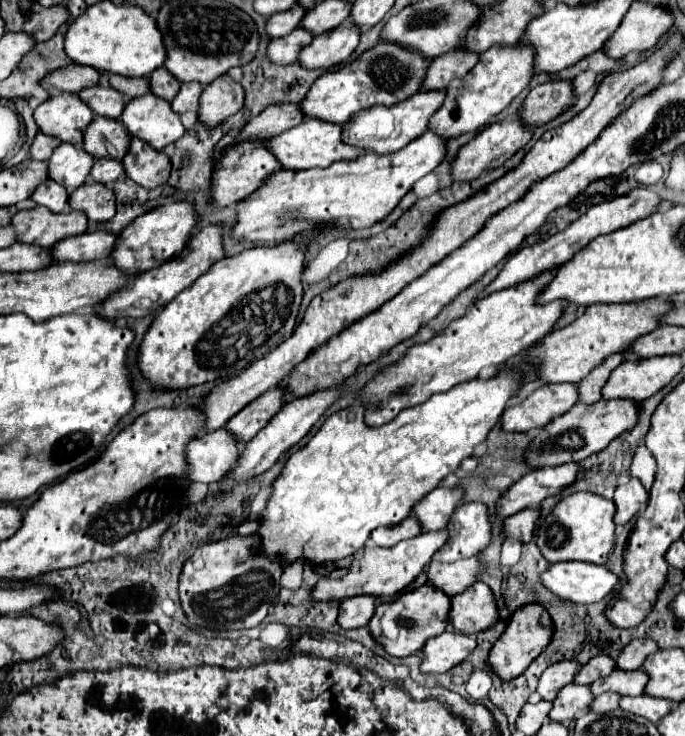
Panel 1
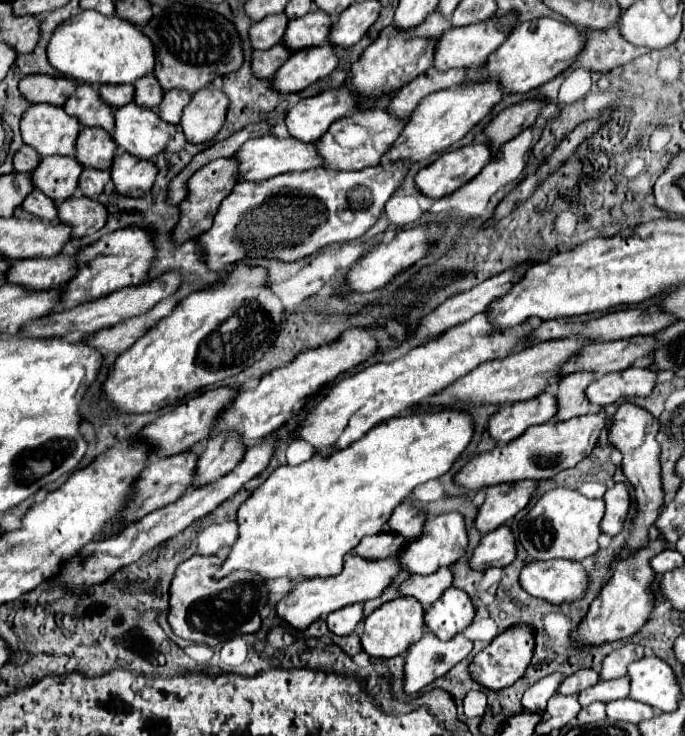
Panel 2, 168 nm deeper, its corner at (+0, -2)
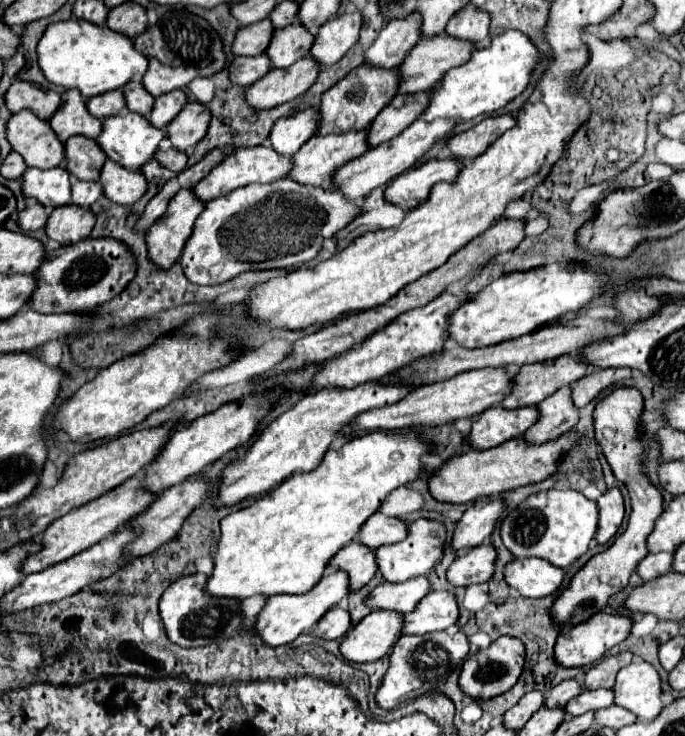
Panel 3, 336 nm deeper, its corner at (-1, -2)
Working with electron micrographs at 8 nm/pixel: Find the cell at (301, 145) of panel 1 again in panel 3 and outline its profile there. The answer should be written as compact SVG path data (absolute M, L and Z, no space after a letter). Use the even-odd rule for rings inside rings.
M256 145L256 147L240 147L234 149L230 155L226 155L226 159L216 165L196 187L194 193L196 197L200 197L202 201L210 201L216 199L220 195L228 195L230 191L250 185L250 183L272 183L276 179L288 177L288 173L292 171L292 159L276 153L270 145Z

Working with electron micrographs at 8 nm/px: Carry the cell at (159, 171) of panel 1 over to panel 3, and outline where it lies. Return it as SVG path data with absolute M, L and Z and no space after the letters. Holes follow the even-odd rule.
M110 159L102 167L100 183L104 187L104 195L118 205L136 203L148 189L148 181L142 171L126 169L120 163L112 163Z

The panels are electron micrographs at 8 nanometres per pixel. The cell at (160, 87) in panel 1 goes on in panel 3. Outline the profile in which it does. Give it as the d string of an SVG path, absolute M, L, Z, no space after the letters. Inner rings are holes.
M134 81L128 83L124 89L124 97L126 97L126 107L130 111L136 111L140 115L148 115L154 107L154 97L148 95L148 91L144 89L144 85L140 81Z

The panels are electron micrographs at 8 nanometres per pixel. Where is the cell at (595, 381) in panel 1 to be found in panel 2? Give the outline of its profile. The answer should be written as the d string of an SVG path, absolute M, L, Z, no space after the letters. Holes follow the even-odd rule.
M573 373L559 381L557 389L557 415L555 421L567 421L571 417L581 417L589 413L589 401L585 397L587 385L593 381L591 373Z

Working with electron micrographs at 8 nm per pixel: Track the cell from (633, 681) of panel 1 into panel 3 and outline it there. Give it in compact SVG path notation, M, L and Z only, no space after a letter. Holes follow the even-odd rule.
M596 689L596 691L582 691L578 697L574 697L568 705L568 717L582 715L586 711L598 711L604 707L610 707L614 703L614 691L612 689Z

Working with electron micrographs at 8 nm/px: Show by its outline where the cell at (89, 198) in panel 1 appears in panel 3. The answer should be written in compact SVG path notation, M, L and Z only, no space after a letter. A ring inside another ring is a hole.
M76 205L56 207L50 213L46 223L46 233L50 239L58 241L60 245L72 245L90 237L90 231L96 223L96 215L90 209L80 209Z

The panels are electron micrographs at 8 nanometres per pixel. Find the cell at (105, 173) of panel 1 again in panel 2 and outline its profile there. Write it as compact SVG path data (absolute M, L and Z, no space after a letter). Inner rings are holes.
M83 169L83 173L79 175L79 189L85 197L97 199L103 193L103 187L109 179L111 179L109 171L105 171L103 175L101 171L95 171L95 169Z

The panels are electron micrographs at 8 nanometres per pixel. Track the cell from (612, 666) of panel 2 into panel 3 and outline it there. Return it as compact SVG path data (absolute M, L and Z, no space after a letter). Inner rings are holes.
M622 651L618 655L612 657L604 657L598 665L594 665L592 669L588 669L586 679L584 679L584 687L586 689L612 689L616 675L622 667L626 667L628 663L632 663L632 653L630 651Z

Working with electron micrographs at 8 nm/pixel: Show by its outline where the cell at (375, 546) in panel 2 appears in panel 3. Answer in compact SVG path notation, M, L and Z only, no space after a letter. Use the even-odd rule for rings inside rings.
M352 541L348 547L344 547L340 553L336 553L332 557L330 567L348 571L348 575L352 579L352 591L356 591L356 589L364 587L378 571L376 551L358 541Z

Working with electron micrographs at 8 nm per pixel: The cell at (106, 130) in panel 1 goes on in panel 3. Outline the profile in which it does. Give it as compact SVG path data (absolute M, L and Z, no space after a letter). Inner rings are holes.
M76 135L66 141L66 159L70 175L84 181L98 181L102 165L108 157L104 151L100 151L96 141Z

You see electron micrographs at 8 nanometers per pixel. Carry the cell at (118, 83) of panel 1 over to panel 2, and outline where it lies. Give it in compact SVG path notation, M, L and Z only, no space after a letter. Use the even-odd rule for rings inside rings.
M101 85L101 87L99 87L99 97L103 99L103 103L107 103L109 107L115 107L115 109L131 103L131 101L133 101L133 95L135 95L133 85L131 85L131 87Z

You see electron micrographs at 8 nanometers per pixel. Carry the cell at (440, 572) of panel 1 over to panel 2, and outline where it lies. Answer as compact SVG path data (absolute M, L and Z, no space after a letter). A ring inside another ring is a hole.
M441 567L431 575L411 575L399 585L399 595L413 597L423 603L423 607L429 607L435 599L439 599L439 595L443 595L445 589L451 587L451 581L453 573L449 567Z

